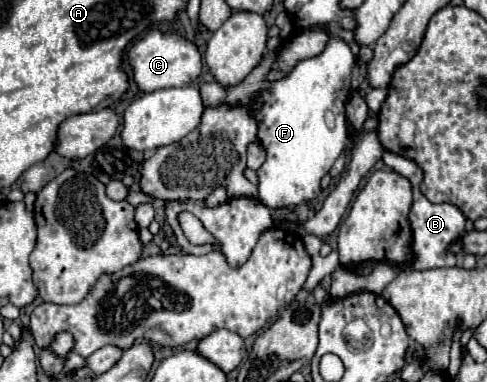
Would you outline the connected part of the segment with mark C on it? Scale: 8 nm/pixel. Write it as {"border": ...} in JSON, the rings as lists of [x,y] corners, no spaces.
{"border":[[[159,28],[147,30],[127,48],[127,60],[133,70],[133,80],[141,92],[153,92],[171,86],[189,86],[201,74],[201,54],[193,42],[179,32],[161,32]]]}

